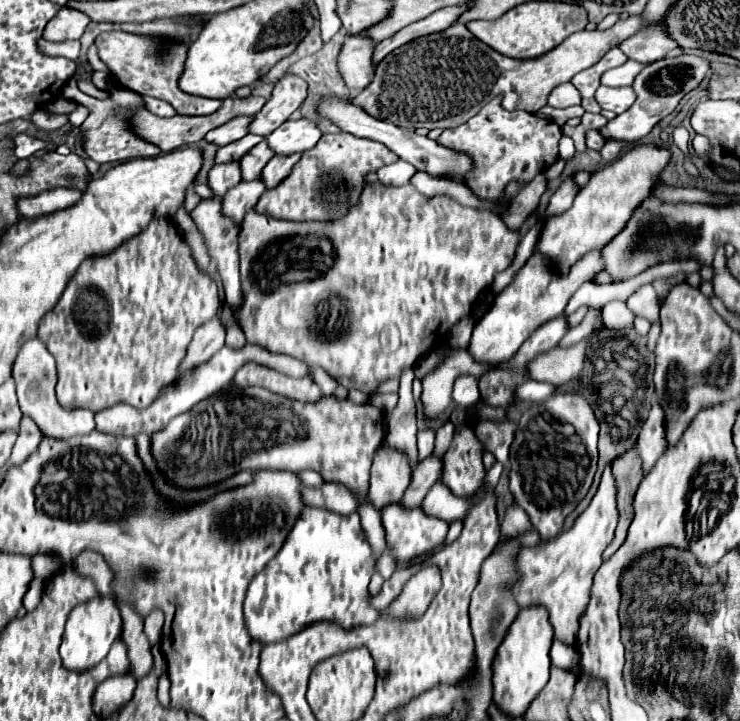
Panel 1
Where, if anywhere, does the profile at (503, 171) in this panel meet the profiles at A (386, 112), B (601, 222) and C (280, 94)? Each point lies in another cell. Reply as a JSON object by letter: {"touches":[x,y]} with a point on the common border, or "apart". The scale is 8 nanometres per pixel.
{"A":{"touches":[486,105]},"B":"apart","C":"apart"}

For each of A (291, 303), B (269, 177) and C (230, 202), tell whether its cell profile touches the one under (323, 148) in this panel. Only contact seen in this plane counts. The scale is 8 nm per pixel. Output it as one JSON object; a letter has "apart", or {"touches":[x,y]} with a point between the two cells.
{"A":{"touches":[337,218]},"B":{"touches":[288,175]},"C":{"touches":[259,198]}}

